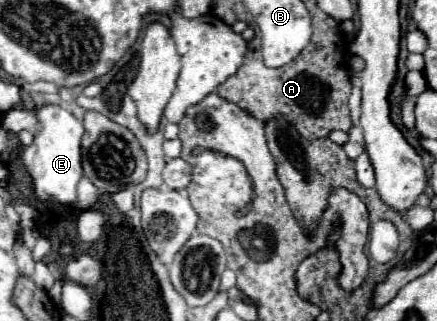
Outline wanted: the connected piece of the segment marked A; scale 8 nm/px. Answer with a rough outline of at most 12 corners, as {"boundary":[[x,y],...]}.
{"boundary":[[332,17],[288,65],[250,61],[216,93],[304,139],[352,127],[348,41]]}

